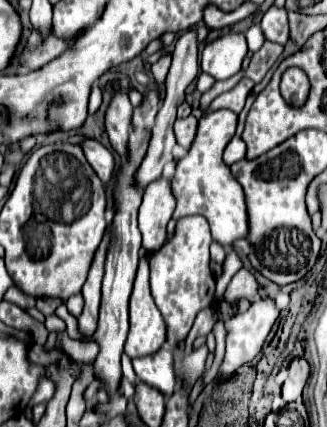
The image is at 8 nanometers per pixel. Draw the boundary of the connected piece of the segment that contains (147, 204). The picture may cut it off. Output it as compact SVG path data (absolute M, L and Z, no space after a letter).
M169 180L151 182L145 188L143 204L139 208L139 230L143 234L143 248L149 254L157 252L167 240L167 222L171 220L173 206Z

